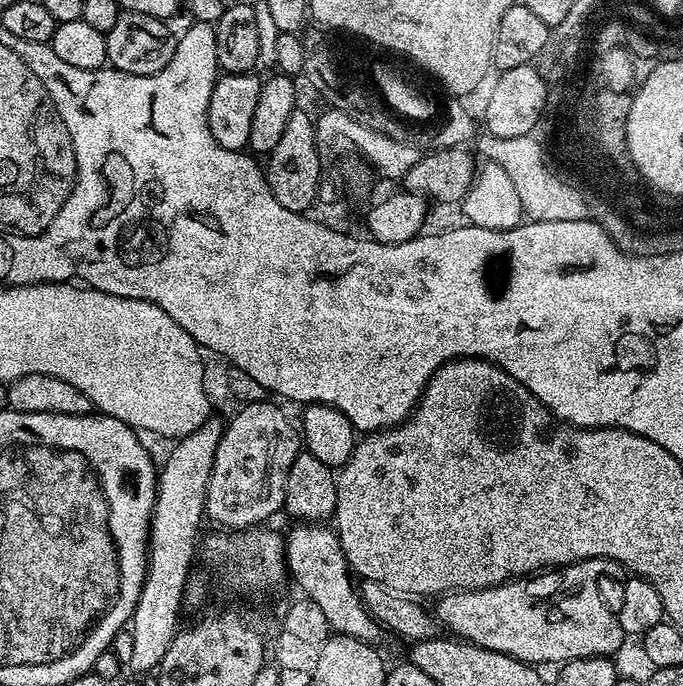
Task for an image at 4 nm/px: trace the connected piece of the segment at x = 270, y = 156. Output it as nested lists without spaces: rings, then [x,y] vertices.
[[[303,110],[294,111],[286,121],[278,146],[274,146],[274,150],[267,153],[268,185],[274,198],[278,198],[278,202],[282,202],[286,210],[307,213],[308,207],[317,203],[319,184],[322,179],[322,173],[320,173],[322,153],[316,146],[315,130],[316,125],[312,116],[308,117]]]

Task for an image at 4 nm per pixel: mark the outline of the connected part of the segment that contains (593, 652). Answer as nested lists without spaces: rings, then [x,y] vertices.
[[[579,560],[566,564],[562,568],[553,568],[539,573],[538,579],[544,584],[560,584],[557,592],[549,596],[540,596],[536,600],[535,575],[507,580],[505,584],[496,584],[492,588],[466,588],[441,595],[435,601],[434,615],[445,629],[448,628],[453,637],[467,640],[469,644],[477,644],[479,648],[501,652],[521,660],[523,664],[541,666],[540,664],[556,664],[563,666],[570,660],[581,660],[591,656],[615,657],[615,652],[626,641],[626,633],[620,625],[619,615],[604,601],[600,593],[599,580],[614,568],[611,560]]]

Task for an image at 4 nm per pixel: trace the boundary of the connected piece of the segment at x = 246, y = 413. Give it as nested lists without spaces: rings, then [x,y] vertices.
[[[265,400],[244,404],[238,414],[225,425],[218,448],[215,450],[214,467],[210,482],[207,483],[205,515],[228,530],[246,530],[265,523],[266,519],[283,511],[285,502],[286,478],[294,458],[302,450],[302,438],[295,423],[290,422],[285,412],[273,401]]]

